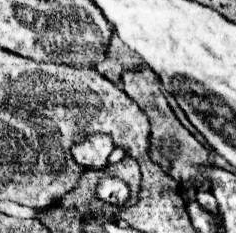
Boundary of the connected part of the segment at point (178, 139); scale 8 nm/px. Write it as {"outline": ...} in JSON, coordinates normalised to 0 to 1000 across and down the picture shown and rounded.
{"outline":[[[597,296],[597,305],[530,305],[521,330],[521,391],[597,459],[597,476],[631,502],[640,528],[640,579],[631,579],[631,674],[648,700],[665,700],[691,742],[708,742],[716,760],[733,760],[758,785],[809,777],[826,768],[835,811],[877,794],[894,803],[886,768],[852,742],[852,717],[886,708],[886,657],[877,639],[750,519],[742,485],[725,476],[708,425],[691,416],[682,382],[674,382],[674,339],[657,313],[640,313],[631,296]]]}

